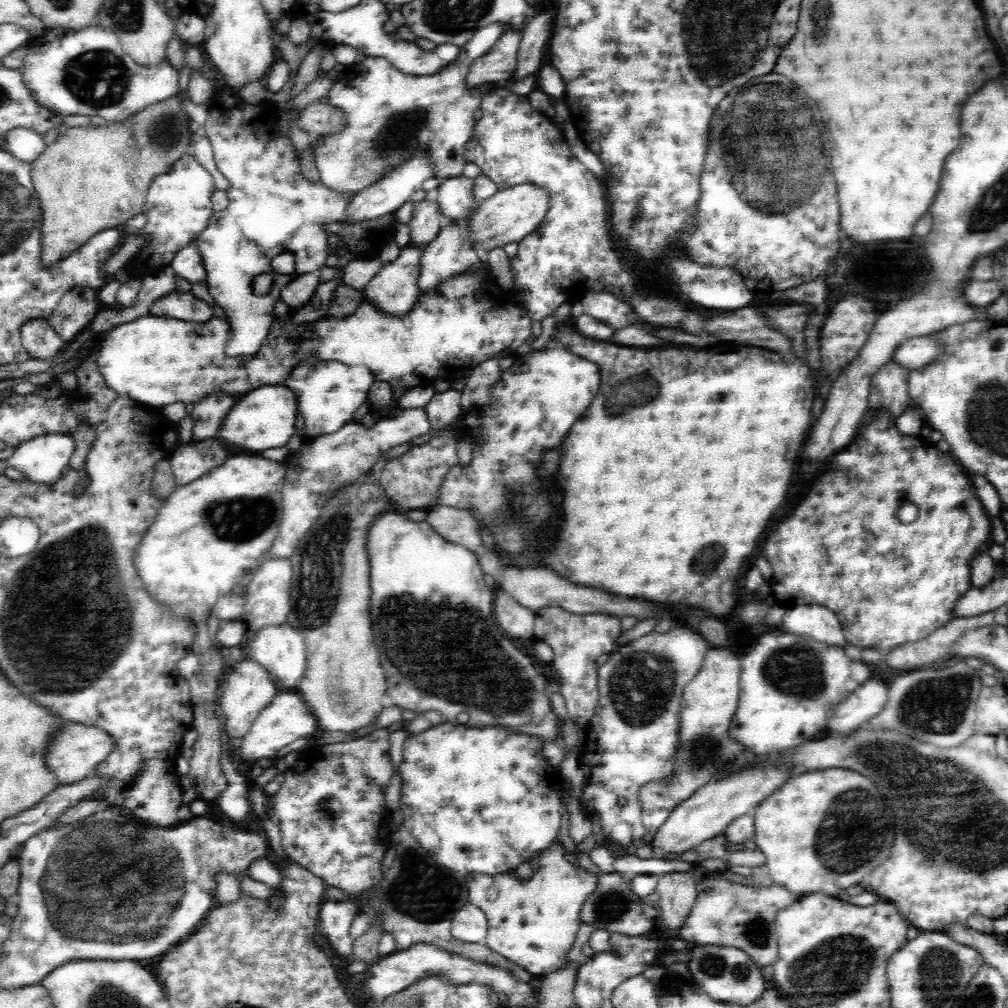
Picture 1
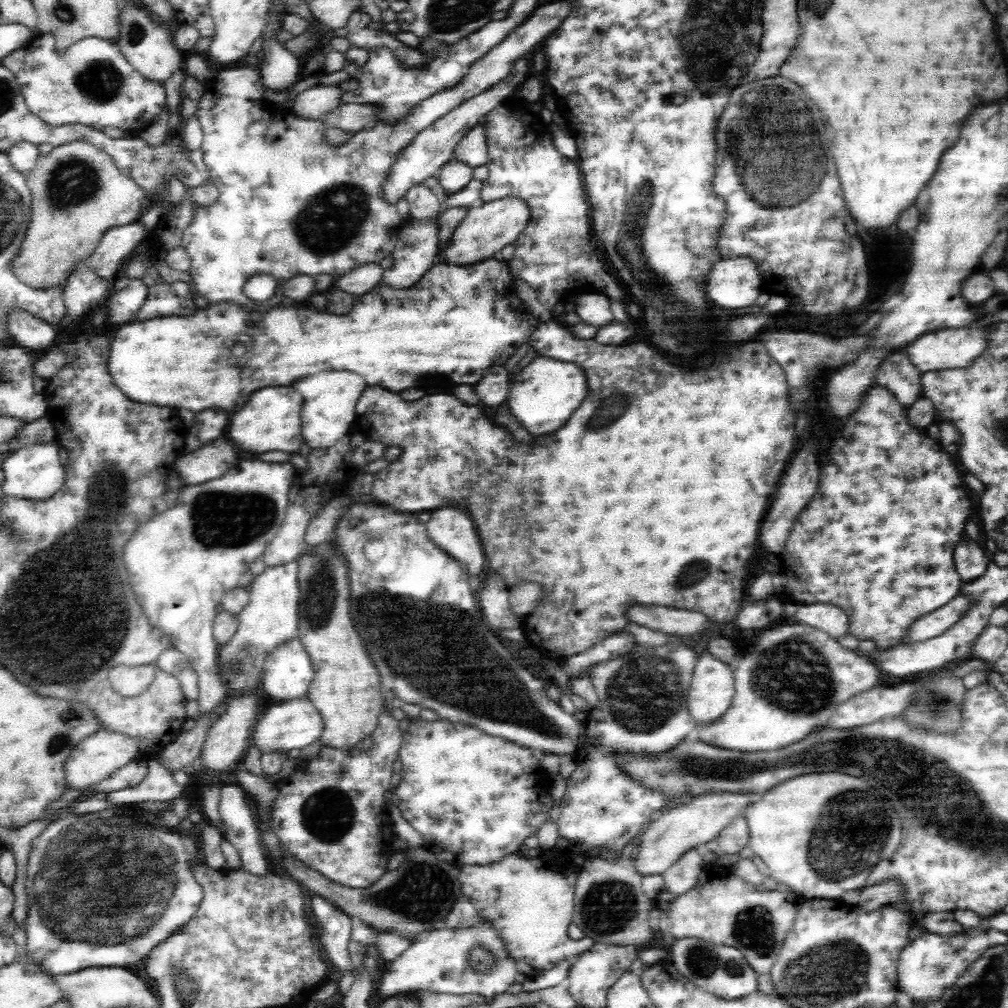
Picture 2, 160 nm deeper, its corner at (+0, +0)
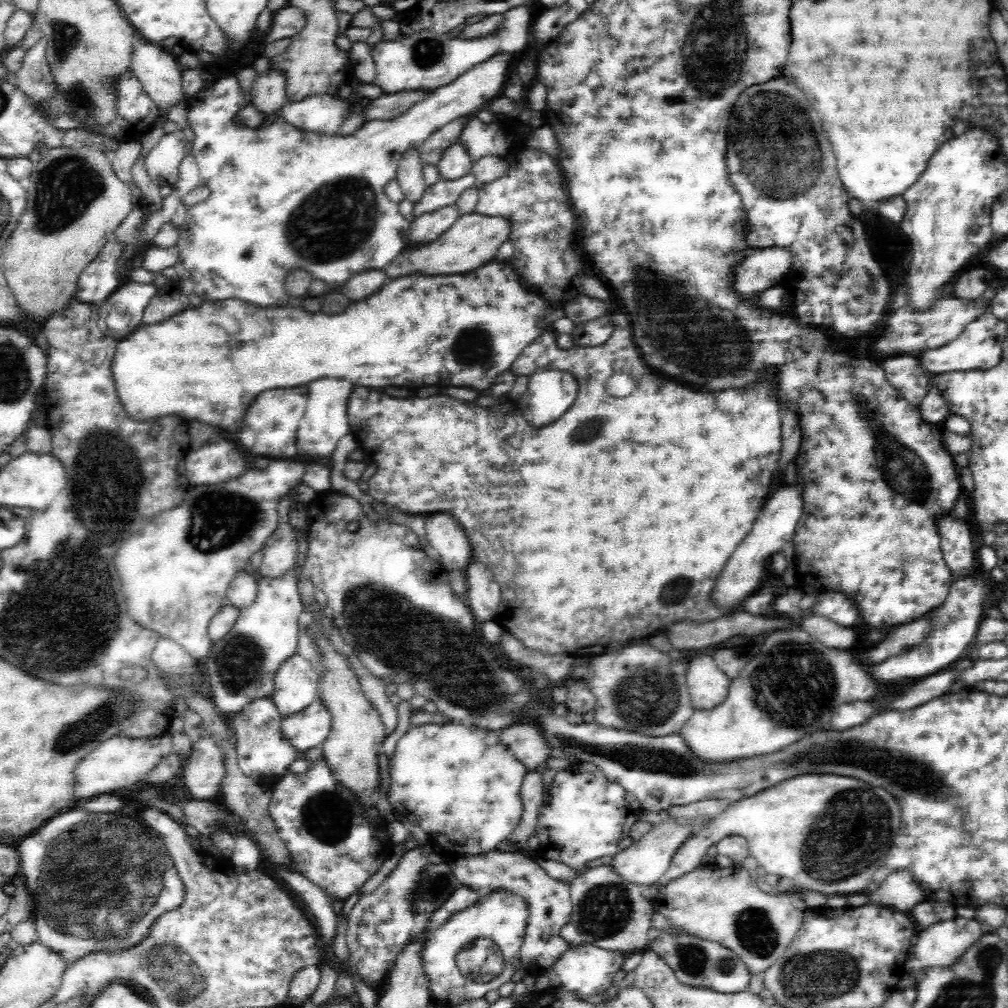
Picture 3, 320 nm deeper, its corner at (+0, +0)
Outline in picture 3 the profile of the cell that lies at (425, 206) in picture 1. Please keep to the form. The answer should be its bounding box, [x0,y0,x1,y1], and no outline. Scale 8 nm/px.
[396,146,426,203]

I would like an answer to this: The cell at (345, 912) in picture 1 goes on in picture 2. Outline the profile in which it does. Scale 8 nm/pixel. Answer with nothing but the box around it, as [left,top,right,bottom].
[311,893,355,998]

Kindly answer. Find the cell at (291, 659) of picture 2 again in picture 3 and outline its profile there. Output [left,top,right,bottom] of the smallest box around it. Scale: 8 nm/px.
[271,655,320,718]

